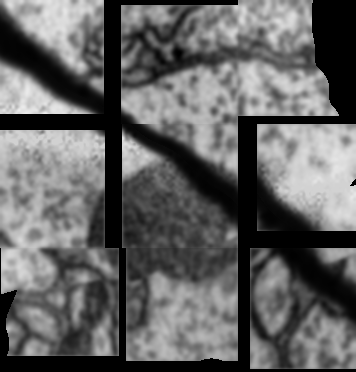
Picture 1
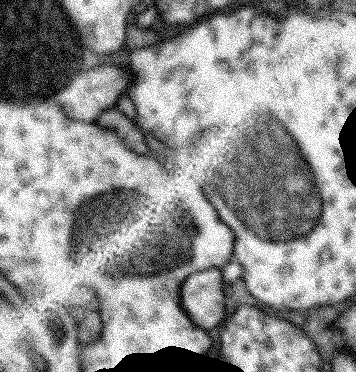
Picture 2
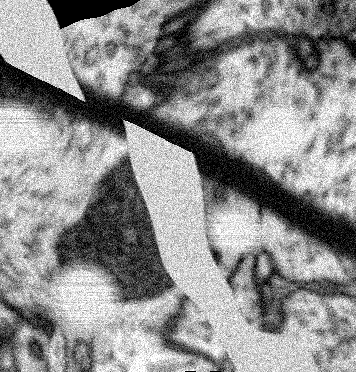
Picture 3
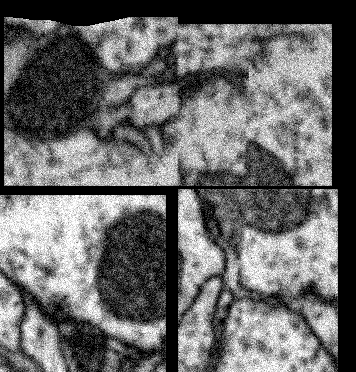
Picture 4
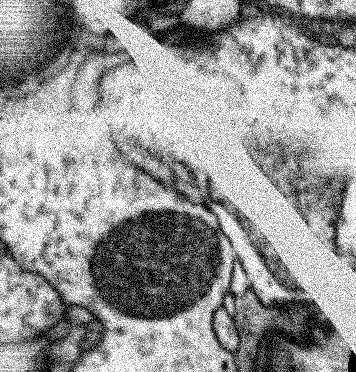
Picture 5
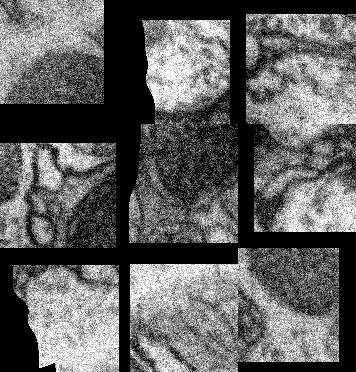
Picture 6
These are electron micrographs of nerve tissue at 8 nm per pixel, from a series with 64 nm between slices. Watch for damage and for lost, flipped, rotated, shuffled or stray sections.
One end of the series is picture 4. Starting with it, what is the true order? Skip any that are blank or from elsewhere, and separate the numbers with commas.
4, 3, 2, 1, 5, 6

